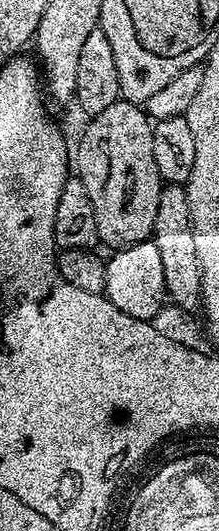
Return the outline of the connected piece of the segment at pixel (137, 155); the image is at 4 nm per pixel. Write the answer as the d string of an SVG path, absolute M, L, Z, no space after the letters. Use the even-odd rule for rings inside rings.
M120 101L86 122L79 148L73 151L73 167L93 201L99 243L118 249L148 242L162 187L157 161L153 161L152 120L140 104Z

